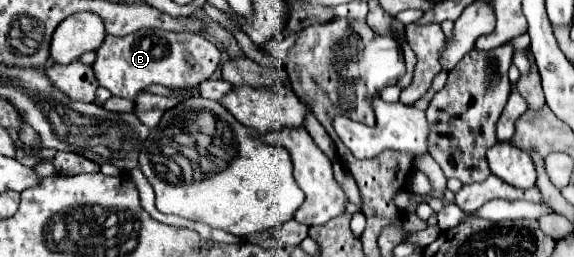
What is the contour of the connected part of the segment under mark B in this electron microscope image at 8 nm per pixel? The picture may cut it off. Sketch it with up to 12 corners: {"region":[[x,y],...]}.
{"region":[[201,34],[105,36],[93,64],[113,96],[209,80],[219,48]]}

